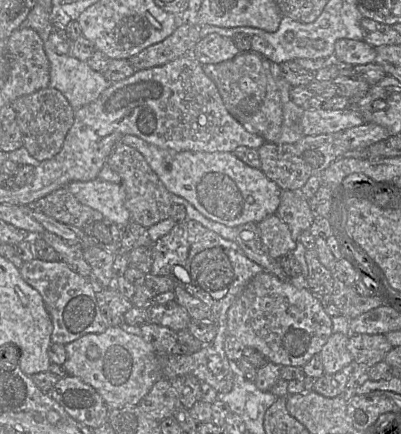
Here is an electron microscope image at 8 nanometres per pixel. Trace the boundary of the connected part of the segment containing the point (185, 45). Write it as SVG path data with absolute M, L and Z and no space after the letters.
M179 21L179 25L170 36L143 49L129 58L129 62L136 71L162 66L189 55L199 39L199 29L196 25Z

